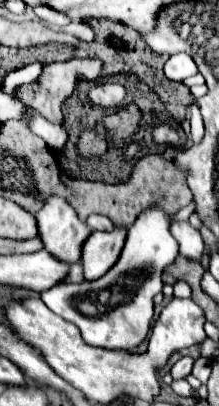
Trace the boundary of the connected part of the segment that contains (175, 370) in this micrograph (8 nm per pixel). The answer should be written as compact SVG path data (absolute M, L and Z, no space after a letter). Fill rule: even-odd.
M191 356L181 358L181 360L179 360L179 362L175 362L175 366L171 368L171 376L173 376L175 380L177 380L177 378L185 378L185 376L191 372L193 362L195 362L195 358L191 358Z

